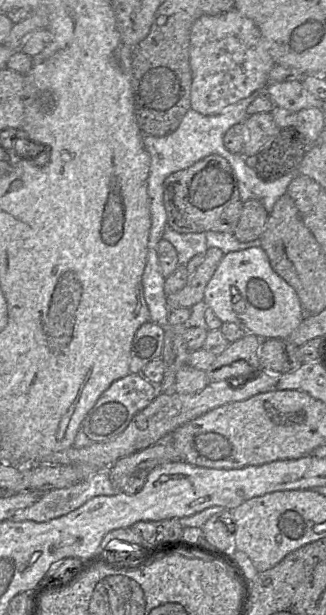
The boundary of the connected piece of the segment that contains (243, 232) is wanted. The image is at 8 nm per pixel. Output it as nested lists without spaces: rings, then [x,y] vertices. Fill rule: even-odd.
[[[256,199],[243,202],[242,211],[233,231],[234,237],[240,242],[250,242],[262,235],[269,213],[263,204]]]

